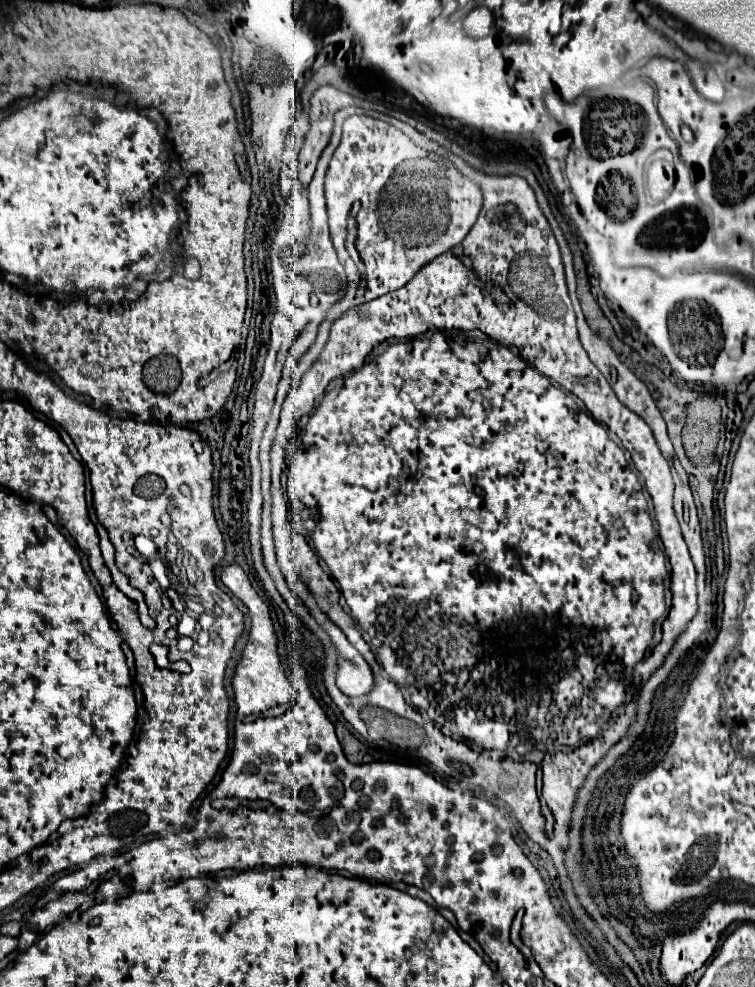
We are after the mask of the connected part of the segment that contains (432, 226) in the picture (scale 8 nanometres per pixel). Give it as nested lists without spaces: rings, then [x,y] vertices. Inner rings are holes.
[[[350,116],[344,122],[342,142],[336,148],[326,172],[324,188],[330,236],[338,258],[346,268],[348,290],[344,300],[328,310],[326,320],[320,324],[316,342],[296,362],[294,376],[282,376],[270,422],[280,420],[284,398],[290,392],[290,380],[292,388],[296,388],[300,378],[306,374],[306,368],[318,360],[330,336],[330,324],[334,324],[338,316],[358,304],[370,302],[382,294],[406,286],[422,266],[458,246],[476,224],[484,200],[482,188],[470,178],[462,176],[462,172],[458,172],[450,160],[444,161],[447,152],[442,146],[440,152],[420,148],[404,132],[372,116]],[[412,167],[416,170],[412,170]],[[360,282],[366,288],[362,296],[356,294]]]

